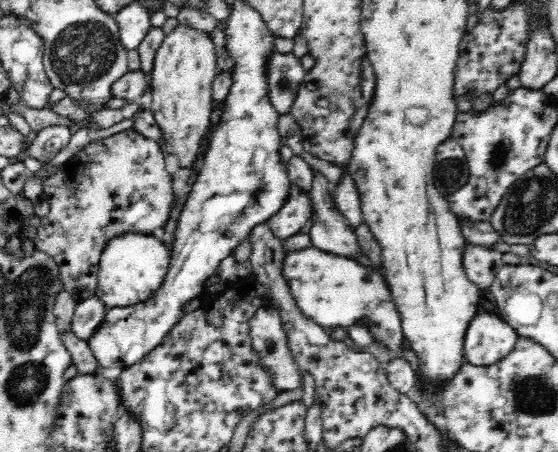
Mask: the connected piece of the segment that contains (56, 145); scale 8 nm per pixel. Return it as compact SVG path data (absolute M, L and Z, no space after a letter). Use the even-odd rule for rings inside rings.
M51 125L42 131L39 131L32 141L29 149L29 155L41 163L51 163L57 153L68 143L71 129L61 125Z

